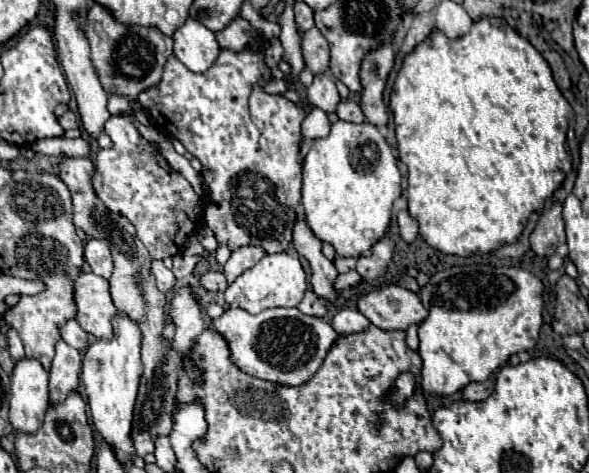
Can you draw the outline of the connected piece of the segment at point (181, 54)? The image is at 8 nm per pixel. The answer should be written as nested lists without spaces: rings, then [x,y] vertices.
[[[188,18],[174,34],[174,54],[192,72],[204,72],[214,64],[216,56],[220,54],[220,46],[212,30],[198,20]]]

